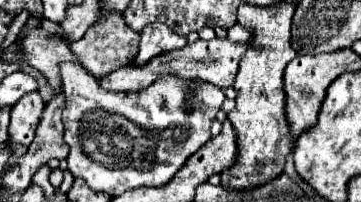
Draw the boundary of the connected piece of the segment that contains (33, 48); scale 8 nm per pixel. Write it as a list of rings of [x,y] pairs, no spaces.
[[[42,27],[24,33],[20,43],[22,43],[24,59],[28,59],[30,65],[34,65],[38,71],[42,71],[48,77],[54,91],[58,93],[62,87],[58,63],[76,61],[70,47],[64,41],[60,41],[58,37],[46,33]]]

